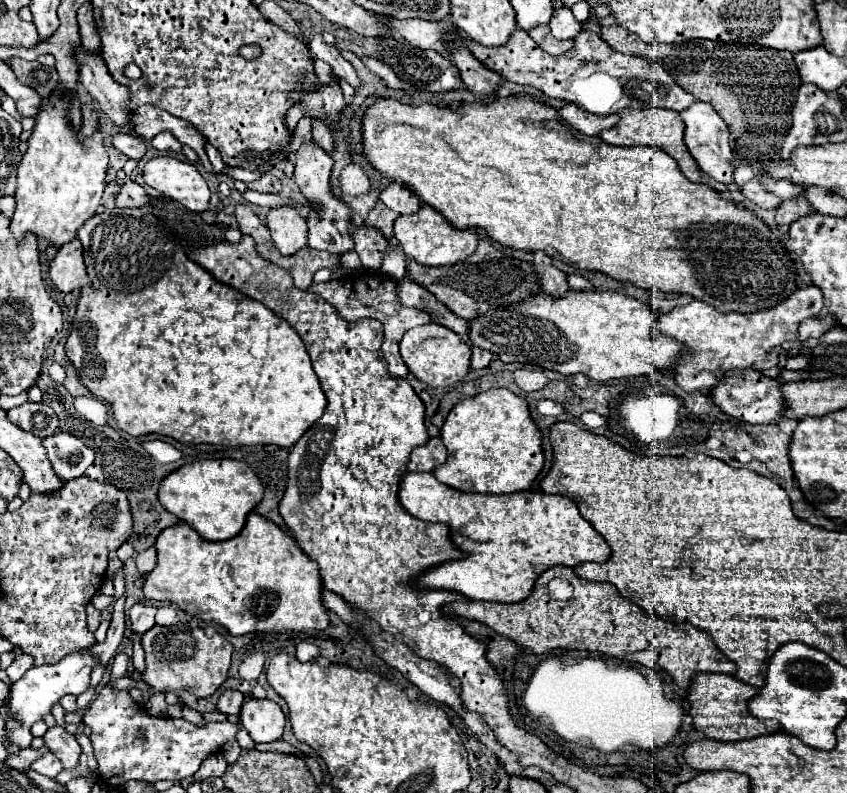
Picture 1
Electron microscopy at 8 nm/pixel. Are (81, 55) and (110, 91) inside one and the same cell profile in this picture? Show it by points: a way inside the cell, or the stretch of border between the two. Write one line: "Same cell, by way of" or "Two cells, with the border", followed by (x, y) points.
Same cell, by way of (99, 73)

